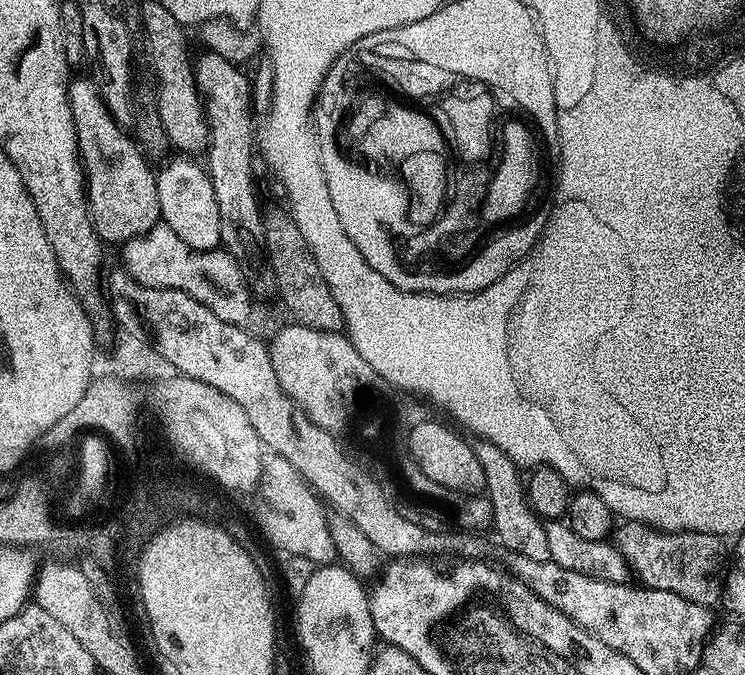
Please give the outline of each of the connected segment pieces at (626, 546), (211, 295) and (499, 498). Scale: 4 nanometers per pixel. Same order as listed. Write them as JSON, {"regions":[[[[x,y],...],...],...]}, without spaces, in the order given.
{"regions":[[[[625,521],[617,527],[612,540],[645,587],[668,590],[704,607],[715,607],[721,601],[728,564],[721,537],[705,532],[666,532],[649,524]]],[[[163,222],[155,224],[145,236],[136,236],[122,245],[124,261],[122,267],[135,280],[147,288],[173,288],[185,292],[190,298],[205,304],[218,318],[230,322],[239,328],[251,329],[252,324],[264,320],[264,308],[256,304],[252,292],[248,289],[245,269],[238,261],[223,250],[194,250],[186,246],[174,230]]],[[[477,439],[474,447],[478,462],[482,462],[484,487],[492,503],[491,531],[496,532],[501,546],[508,552],[522,554],[522,558],[534,558],[534,562],[550,560],[550,546],[546,539],[544,520],[536,515],[528,500],[526,480],[520,465],[514,463],[510,454],[506,454],[506,450],[494,446],[494,442],[489,440]]]]}

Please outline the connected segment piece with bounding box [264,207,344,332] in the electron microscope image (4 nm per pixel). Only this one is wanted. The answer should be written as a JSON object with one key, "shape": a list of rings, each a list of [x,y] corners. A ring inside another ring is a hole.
{"shape":[[[283,207],[267,209],[264,212],[264,246],[266,264],[272,267],[276,275],[276,288],[280,291],[280,300],[288,307],[288,312],[297,324],[305,324],[314,330],[340,332],[344,328],[344,315],[322,278],[322,270],[306,242],[302,230],[293,222],[291,215]]]}

